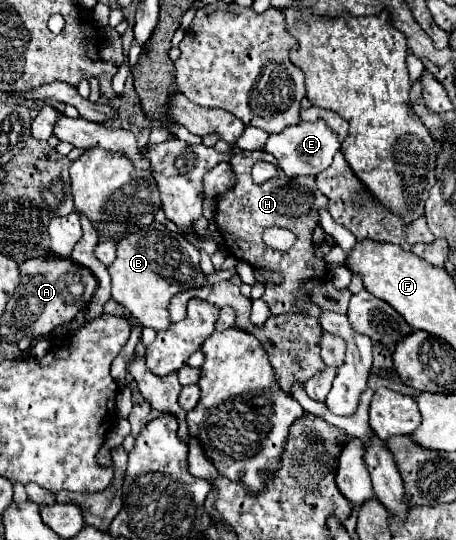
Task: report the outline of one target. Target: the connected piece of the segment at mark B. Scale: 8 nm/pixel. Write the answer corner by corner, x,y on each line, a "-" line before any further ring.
153,222
149,228
139,230
137,234
129,234
117,246
117,258
109,266
111,274
111,296
119,304
123,304
131,316
141,320
143,326
153,330
165,330
171,326
169,318
169,302
175,294
199,288
205,282
205,274
199,266
201,254
199,250
177,232
167,230
165,224

